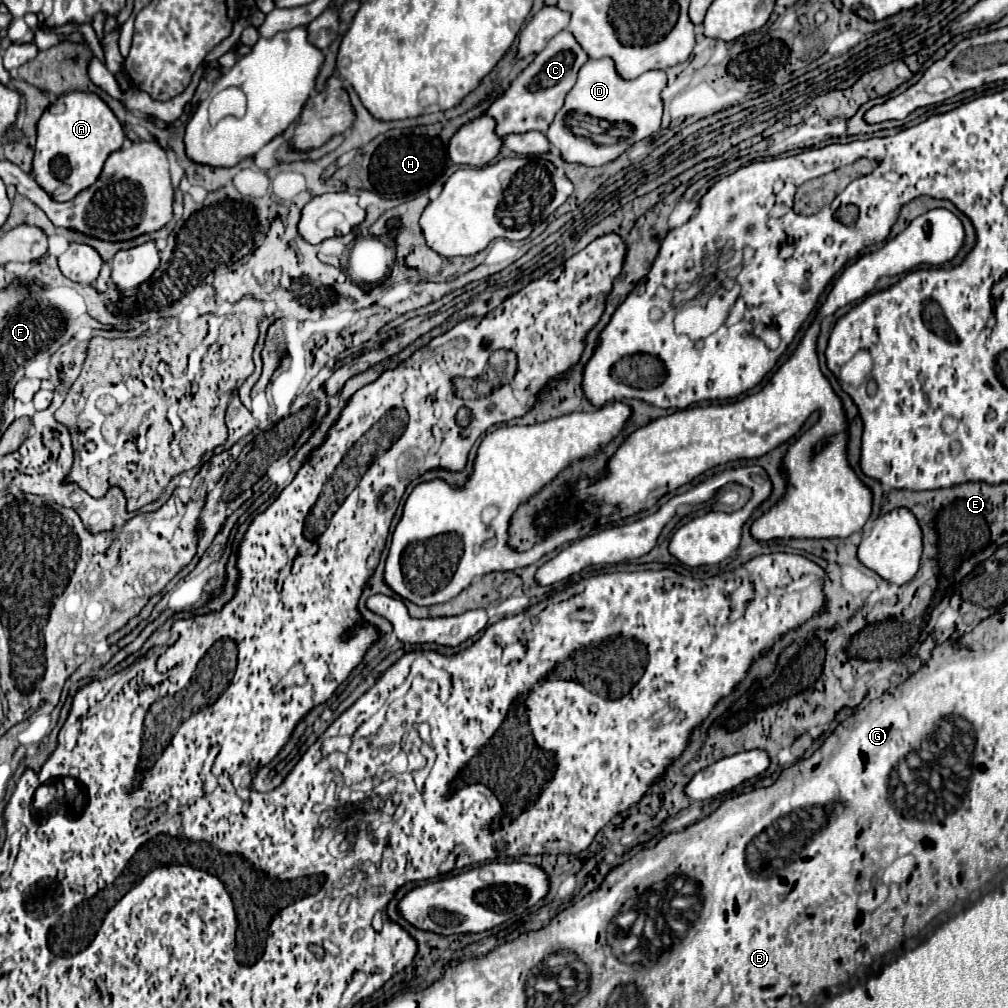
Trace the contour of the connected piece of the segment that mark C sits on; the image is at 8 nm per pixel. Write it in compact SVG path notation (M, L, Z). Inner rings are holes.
M562 31L550 39L550 43L536 55L536 59L510 83L508 91L492 103L488 115L496 119L496 133L500 137L512 133L542 131L546 133L554 115L564 105L568 91L576 83L578 69L588 61L586 51L578 45L570 31Z

